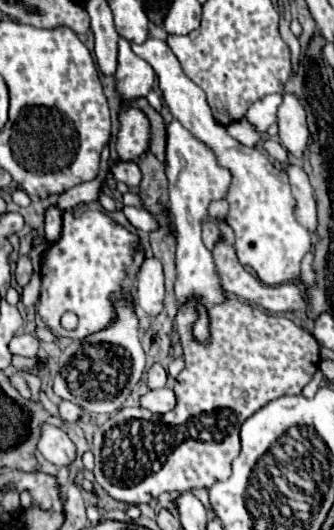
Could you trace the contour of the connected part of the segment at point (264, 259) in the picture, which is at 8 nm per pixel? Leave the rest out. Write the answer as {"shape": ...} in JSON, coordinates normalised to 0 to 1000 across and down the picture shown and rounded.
{"shape":[[[443,72],[431,83],[395,83],[395,94],[461,128],[473,143],[473,162],[515,219],[557,245],[569,245],[575,257],[587,257],[641,287],[665,317],[689,321],[695,347],[677,370],[689,385],[677,419],[701,434],[701,468],[713,464],[719,498],[749,502],[766,513],[766,521],[802,540],[880,532],[898,517],[898,491],[916,475],[934,472],[934,449],[922,434],[886,415],[886,381],[868,362],[862,328],[820,313],[790,287],[772,287],[772,279],[743,279],[719,272],[707,260],[683,253],[683,245],[665,234],[641,226],[611,170],[599,170],[545,136],[533,109],[491,75]]]}

